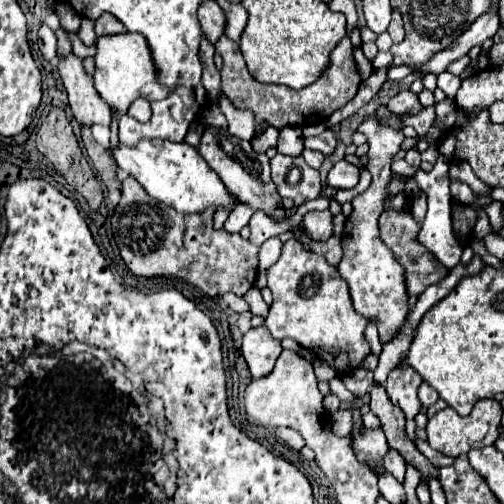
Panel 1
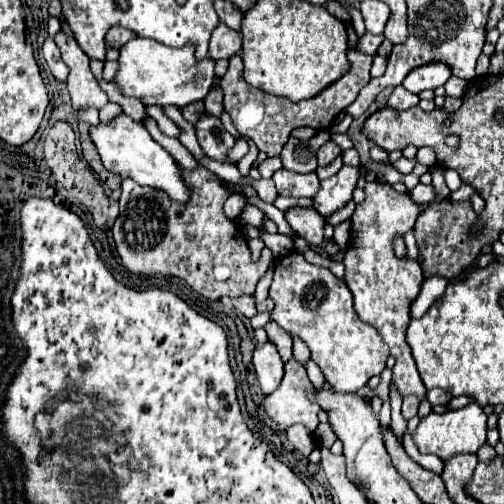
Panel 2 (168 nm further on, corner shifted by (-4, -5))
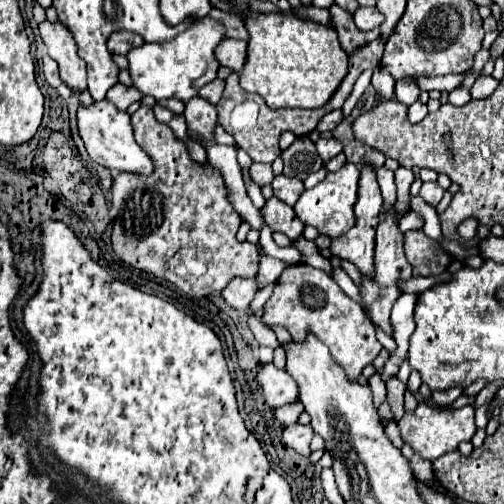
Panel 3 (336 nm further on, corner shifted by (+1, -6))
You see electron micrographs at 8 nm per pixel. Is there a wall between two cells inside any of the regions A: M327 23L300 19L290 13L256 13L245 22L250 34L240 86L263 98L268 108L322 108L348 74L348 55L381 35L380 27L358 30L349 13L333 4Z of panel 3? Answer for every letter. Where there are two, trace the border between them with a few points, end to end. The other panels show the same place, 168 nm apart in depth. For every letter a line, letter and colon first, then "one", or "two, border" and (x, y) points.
A: two, border (328, 23), (336, 33), (338, 42), (347, 55)

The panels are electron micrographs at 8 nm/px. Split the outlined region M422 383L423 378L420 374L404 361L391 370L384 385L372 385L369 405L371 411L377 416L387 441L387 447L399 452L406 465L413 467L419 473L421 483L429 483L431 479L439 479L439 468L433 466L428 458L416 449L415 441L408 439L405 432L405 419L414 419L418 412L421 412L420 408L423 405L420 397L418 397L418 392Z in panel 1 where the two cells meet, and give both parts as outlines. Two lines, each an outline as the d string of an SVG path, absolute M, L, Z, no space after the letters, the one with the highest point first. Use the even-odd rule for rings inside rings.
M405 361L388 374L383 388L385 388L391 404L402 410L405 419L414 419L418 412L421 412L420 408L423 405L418 397L418 392L422 383L423 378L420 374Z
M372 385L369 405L377 416L387 447L399 452L407 466L419 473L421 483L439 479L439 468L433 466L428 458L416 449L415 441L408 439L405 432L405 415L402 410L391 404L383 385Z

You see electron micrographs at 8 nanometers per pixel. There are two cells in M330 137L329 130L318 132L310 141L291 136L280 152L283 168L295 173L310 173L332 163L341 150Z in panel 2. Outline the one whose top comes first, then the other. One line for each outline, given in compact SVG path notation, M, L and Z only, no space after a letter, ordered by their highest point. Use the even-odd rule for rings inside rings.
M329 130L318 132L310 141L301 141L291 136L280 152L283 168L295 173L315 172L318 169L316 157L318 148L327 143L330 137Z
M328 140L316 153L318 169L335 161L339 154L341 154L340 147L334 141Z

